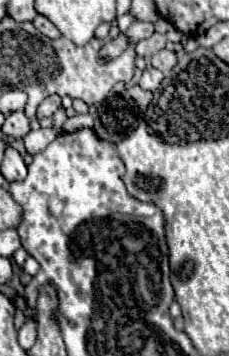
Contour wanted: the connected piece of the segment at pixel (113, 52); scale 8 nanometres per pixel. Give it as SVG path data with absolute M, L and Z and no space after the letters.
M119 34L113 42L109 42L109 44L105 44L103 48L101 48L101 56L109 56L109 58L117 58L125 48L127 48L127 44L129 44L129 40L127 40L127 36L125 34Z

